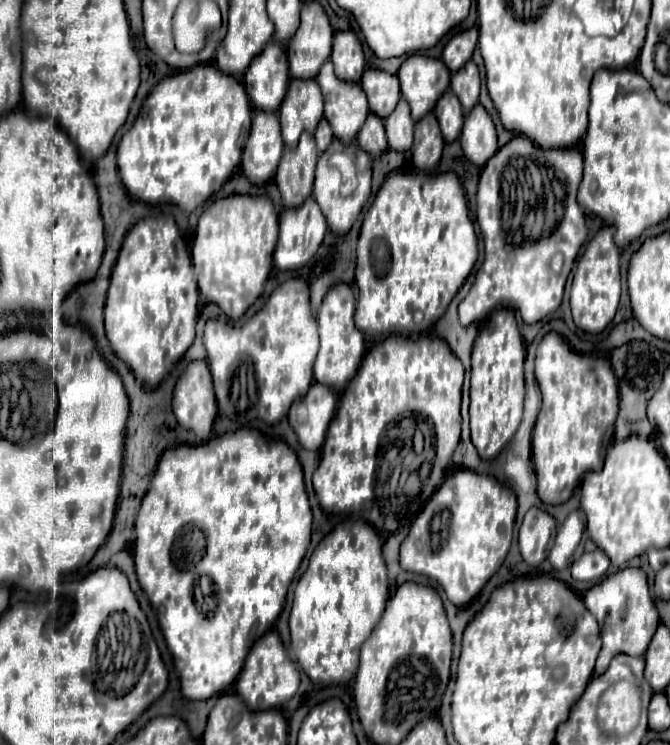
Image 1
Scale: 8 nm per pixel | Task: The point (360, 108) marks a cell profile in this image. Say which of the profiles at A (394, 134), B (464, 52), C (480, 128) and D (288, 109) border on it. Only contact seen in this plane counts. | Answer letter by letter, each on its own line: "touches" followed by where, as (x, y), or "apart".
A: apart
B: apart
C: apart
D: touches (322, 96)

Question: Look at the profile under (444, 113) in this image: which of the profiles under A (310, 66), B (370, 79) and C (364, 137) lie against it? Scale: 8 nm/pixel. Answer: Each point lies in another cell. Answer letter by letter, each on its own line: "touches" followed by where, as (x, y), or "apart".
A: apart
B: apart
C: apart

